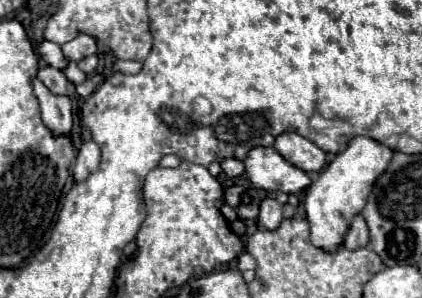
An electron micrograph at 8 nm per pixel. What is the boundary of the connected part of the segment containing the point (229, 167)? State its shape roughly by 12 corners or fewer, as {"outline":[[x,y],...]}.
{"outline":[[230,157],[222,161],[228,177],[238,177],[244,171],[244,163]]}

